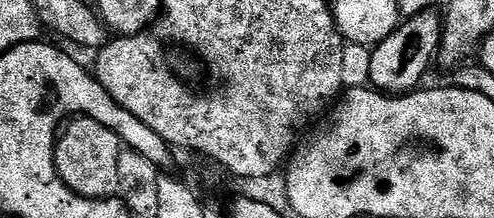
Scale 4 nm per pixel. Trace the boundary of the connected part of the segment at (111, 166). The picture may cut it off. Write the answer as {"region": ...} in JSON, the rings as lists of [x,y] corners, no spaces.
{"region":[[[79,115],[72,120],[72,127],[55,143],[55,169],[59,178],[78,197],[88,197],[94,201],[114,198],[119,192],[117,167],[123,149],[117,135],[109,127],[101,127],[98,119],[91,115]]]}

